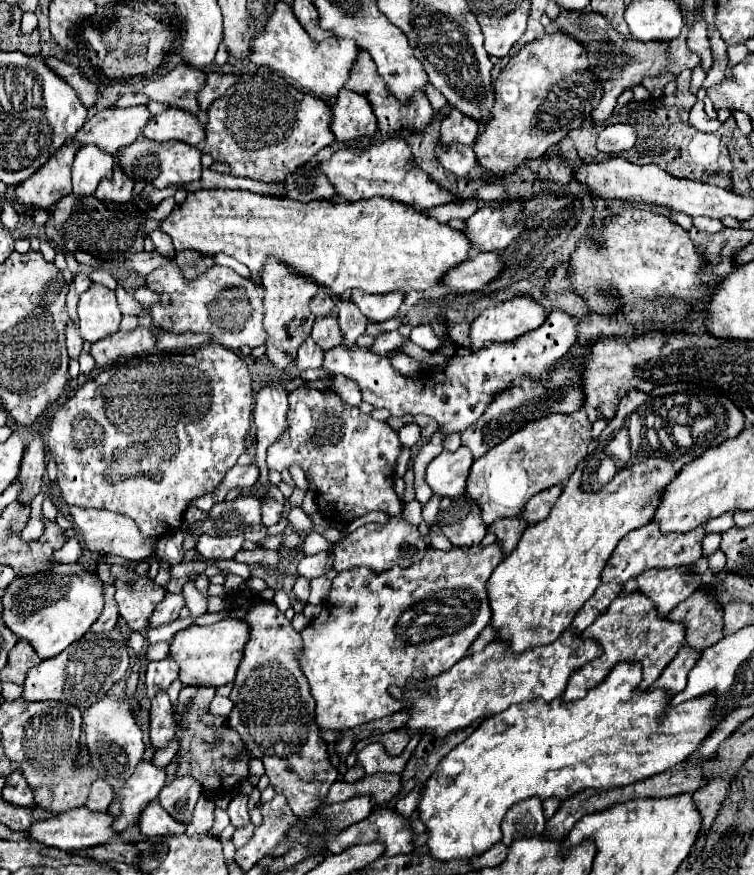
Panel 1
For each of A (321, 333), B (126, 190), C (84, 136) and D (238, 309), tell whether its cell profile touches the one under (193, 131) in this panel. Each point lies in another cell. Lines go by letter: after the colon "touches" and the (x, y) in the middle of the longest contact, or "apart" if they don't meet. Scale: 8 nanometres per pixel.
A: apart
B: apart
C: touches (144, 125)
D: apart

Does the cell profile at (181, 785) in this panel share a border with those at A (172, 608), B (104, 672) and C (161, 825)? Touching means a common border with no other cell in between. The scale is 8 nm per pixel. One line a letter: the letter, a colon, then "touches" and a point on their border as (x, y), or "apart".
A: apart
B: apart
C: touches (170, 814)

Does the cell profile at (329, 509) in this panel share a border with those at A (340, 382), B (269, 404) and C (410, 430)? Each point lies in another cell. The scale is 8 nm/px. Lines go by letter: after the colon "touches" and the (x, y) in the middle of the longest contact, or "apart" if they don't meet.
A: touches (343, 400)
B: touches (286, 427)
C: touches (399, 439)

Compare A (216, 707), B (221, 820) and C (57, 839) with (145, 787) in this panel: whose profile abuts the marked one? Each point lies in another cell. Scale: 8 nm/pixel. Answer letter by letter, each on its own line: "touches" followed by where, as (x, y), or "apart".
A: apart
B: apart
C: touches (112, 827)

